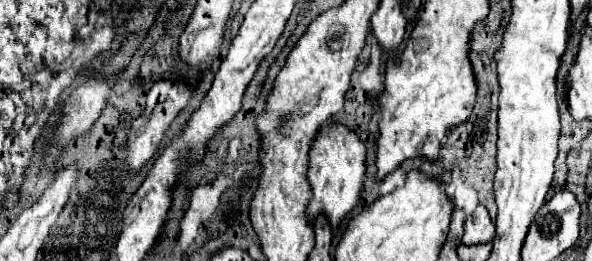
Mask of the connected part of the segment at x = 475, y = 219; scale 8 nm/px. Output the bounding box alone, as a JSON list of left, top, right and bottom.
[462,204,496,244]

